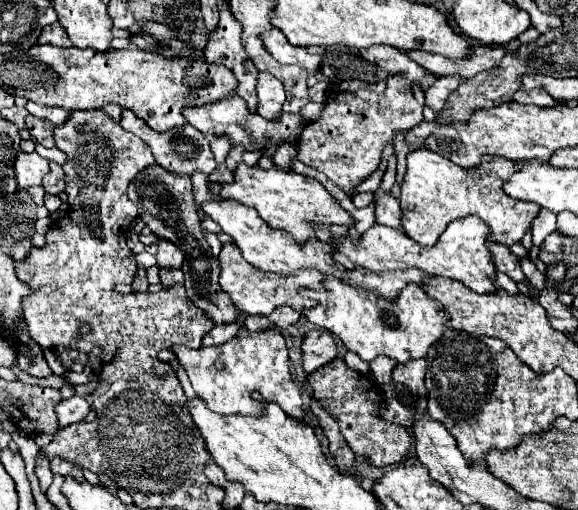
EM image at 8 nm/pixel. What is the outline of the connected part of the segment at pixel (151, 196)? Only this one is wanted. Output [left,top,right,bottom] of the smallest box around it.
[128,164,236,324]

